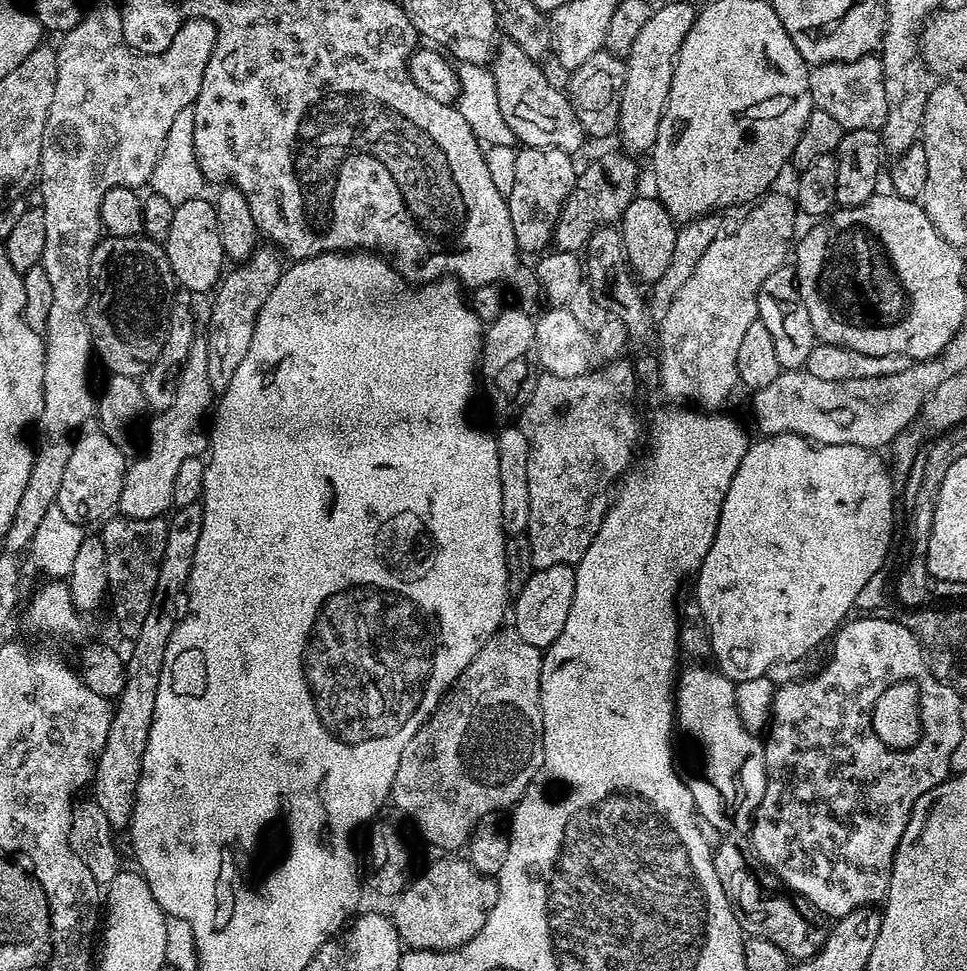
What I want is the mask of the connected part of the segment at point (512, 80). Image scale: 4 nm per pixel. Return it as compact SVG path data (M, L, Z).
M504 38L499 41L498 51L490 61L490 71L497 86L499 109L521 145L557 148L576 154L586 141L582 122L578 122L578 114L574 114L574 106L567 95L546 82L544 69L537 61L531 60L515 42Z

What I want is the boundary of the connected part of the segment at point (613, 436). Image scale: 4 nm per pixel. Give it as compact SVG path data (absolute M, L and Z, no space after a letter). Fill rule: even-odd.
M617 358L600 367L604 368L598 369L599 367L597 367L595 370L583 372L581 376L575 376L574 378L558 378L558 374L550 374L549 372L540 374L540 377L536 380L536 385L532 388L532 393L530 393L530 388L518 412L518 417L520 416L518 426L522 430L522 434L526 434L526 442L528 443L526 486L530 486L530 522L528 523L526 539L528 539L528 552L532 555L531 567L533 569L558 566L559 564L570 564L573 566L579 564L582 557L586 554L586 550L590 550L590 542L594 542L594 534L598 534L598 526L602 526L604 515L608 513L614 485L630 466L628 462L632 458L632 428L628 425L628 419L632 416L632 399L636 400L638 396L633 361L628 358Z

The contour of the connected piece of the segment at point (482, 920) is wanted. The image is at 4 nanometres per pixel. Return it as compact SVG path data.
M456 854L449 856L452 856L449 860L434 861L395 897L393 904L396 905L390 909L390 915L401 941L409 949L449 952L452 948L461 948L486 926L490 910L494 910L498 902L500 885L493 877L479 872L467 859L460 857L459 860Z

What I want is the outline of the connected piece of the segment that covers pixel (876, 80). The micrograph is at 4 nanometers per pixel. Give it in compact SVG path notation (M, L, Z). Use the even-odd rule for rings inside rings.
M879 55L854 58L850 62L826 62L817 64L809 71L810 94L818 110L826 110L846 130L875 128L886 122L886 82L884 67Z

